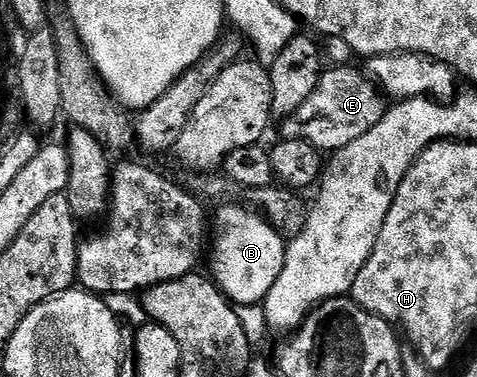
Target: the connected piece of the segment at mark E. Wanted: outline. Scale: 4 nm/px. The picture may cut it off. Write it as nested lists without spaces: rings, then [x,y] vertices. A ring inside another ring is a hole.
[[[331,68],[322,73],[316,88],[293,115],[284,119],[282,135],[289,140],[304,140],[318,148],[320,153],[334,154],[339,149],[357,142],[361,134],[373,130],[381,122],[385,111],[385,100],[378,88],[355,68]]]

